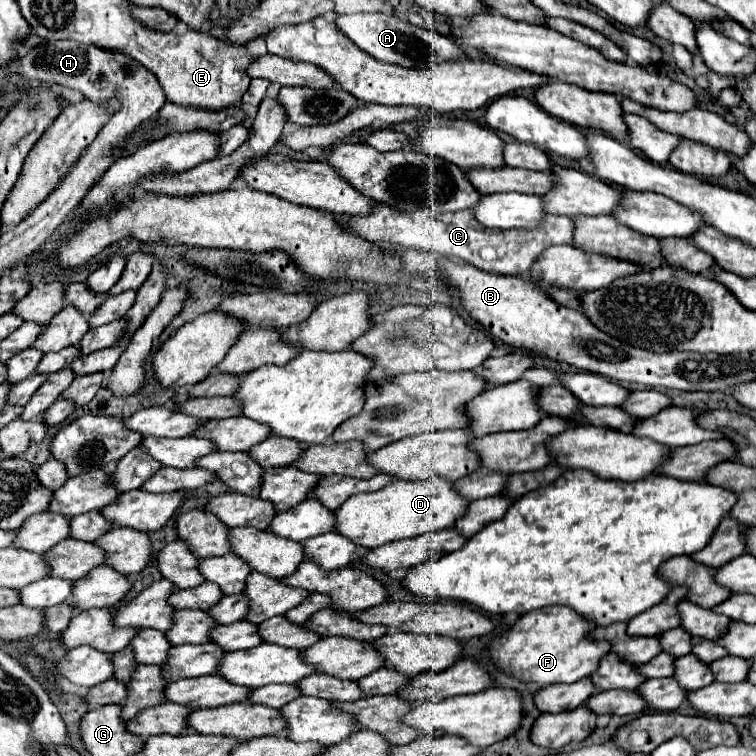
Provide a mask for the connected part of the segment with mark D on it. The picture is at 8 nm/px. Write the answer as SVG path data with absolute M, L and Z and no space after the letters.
M426 479L416 483L390 481L376 493L358 493L346 499L334 513L334 531L364 549L376 549L384 543L418 537L424 533L448 529L464 513L466 501L446 479Z

